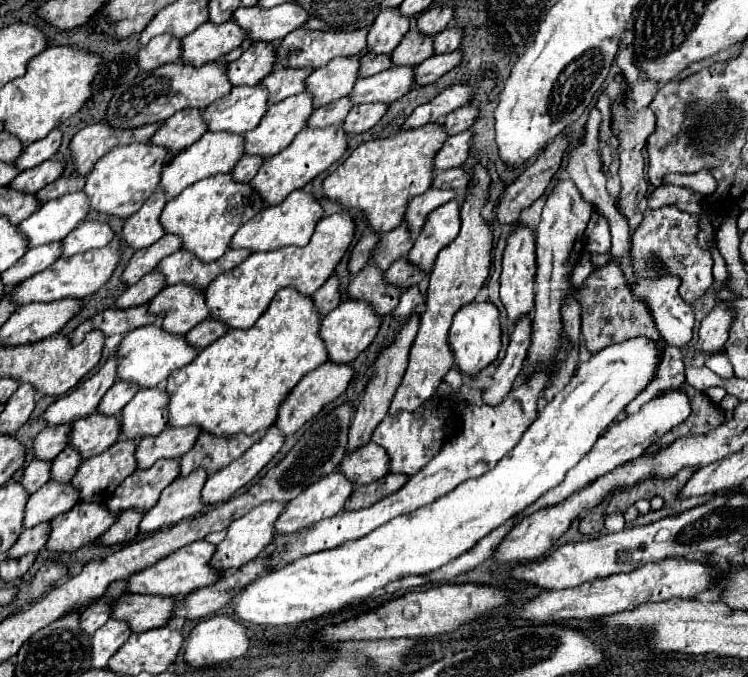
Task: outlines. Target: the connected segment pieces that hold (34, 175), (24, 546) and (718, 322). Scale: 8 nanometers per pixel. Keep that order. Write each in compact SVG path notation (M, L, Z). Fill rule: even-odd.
M44 161L32 169L22 171L14 181L10 183L10 189L16 189L20 193L36 193L38 189L46 187L48 183L56 181L64 169L62 161Z
M50 523L36 525L34 529L24 529L16 543L8 549L8 559L22 557L26 553L38 553L46 543L46 533L50 533Z
M720 301L702 321L700 331L698 331L698 341L696 341L696 351L704 355L714 355L718 353L728 337L728 327L732 321L732 311L728 311L730 303Z

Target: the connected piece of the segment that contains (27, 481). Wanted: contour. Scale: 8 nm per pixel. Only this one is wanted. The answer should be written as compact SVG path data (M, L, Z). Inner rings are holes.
M34 459L26 469L20 479L20 485L26 489L26 493L38 491L46 481L50 479L50 463L48 461L38 461Z

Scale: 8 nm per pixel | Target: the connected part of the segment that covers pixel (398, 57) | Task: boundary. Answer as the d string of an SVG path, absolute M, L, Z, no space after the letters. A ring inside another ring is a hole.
M412 25L410 31L406 33L406 37L402 39L402 43L398 45L398 49L394 49L392 63L396 67L402 67L402 65L414 67L414 65L422 63L424 59L428 59L430 55L434 55L432 37L426 37L426 35L418 33Z

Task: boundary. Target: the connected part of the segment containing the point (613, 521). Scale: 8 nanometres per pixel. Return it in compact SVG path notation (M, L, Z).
M614 512L610 514L606 519L605 519L605 528L609 531L612 532L619 532L622 531L625 526L625 520L623 518L623 514L620 512Z

